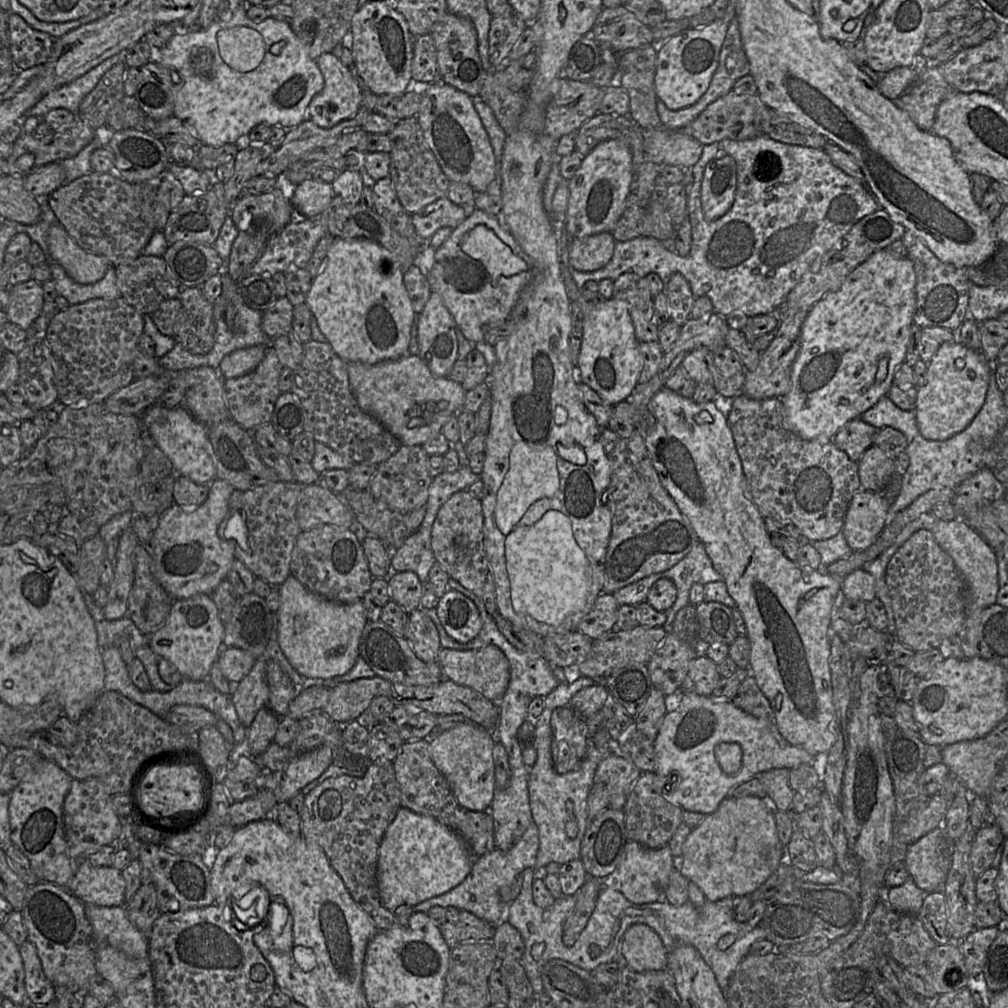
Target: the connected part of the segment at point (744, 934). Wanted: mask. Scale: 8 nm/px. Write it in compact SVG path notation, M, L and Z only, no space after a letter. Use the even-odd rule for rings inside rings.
M726 897L714 902L706 899L702 906L695 906L689 901L682 906L674 906L667 901L645 905L635 905L633 903L634 906L627 909L628 915L626 915L626 918L620 920L619 931L625 933L633 924L646 924L659 935L667 954L683 944L693 946L714 972L716 980L726 997L726 989L730 979L743 958L749 954L750 946L754 942L767 937L761 924L752 927L747 922L738 922L734 919L731 910L732 901L733 897ZM725 935L734 935L735 941L727 949L720 950L718 942Z

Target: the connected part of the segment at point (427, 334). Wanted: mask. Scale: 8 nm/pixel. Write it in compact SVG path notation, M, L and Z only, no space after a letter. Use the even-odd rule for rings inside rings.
M432 292L418 318L419 356L437 377L448 377L458 360L456 322L441 296Z

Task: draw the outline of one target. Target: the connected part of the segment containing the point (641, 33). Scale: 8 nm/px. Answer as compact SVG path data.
M624 5L603 8L596 18L591 35L599 44L616 53L654 43L651 28Z

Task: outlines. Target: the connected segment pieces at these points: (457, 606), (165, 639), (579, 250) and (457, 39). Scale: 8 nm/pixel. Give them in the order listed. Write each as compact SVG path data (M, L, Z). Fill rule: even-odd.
M448 589L435 608L446 633L455 641L468 643L480 633L480 612L475 603L463 593Z
M200 593L174 600L162 626L148 637L153 652L174 665L183 679L203 681L208 680L210 669L223 648L223 636L224 624L211 595Z
M601 232L571 239L568 244L568 266L578 271L595 271L612 258L615 242L611 232Z
M447 12L432 27L438 63L438 78L471 97L479 96L488 71L484 69L478 53L477 33L468 18Z

